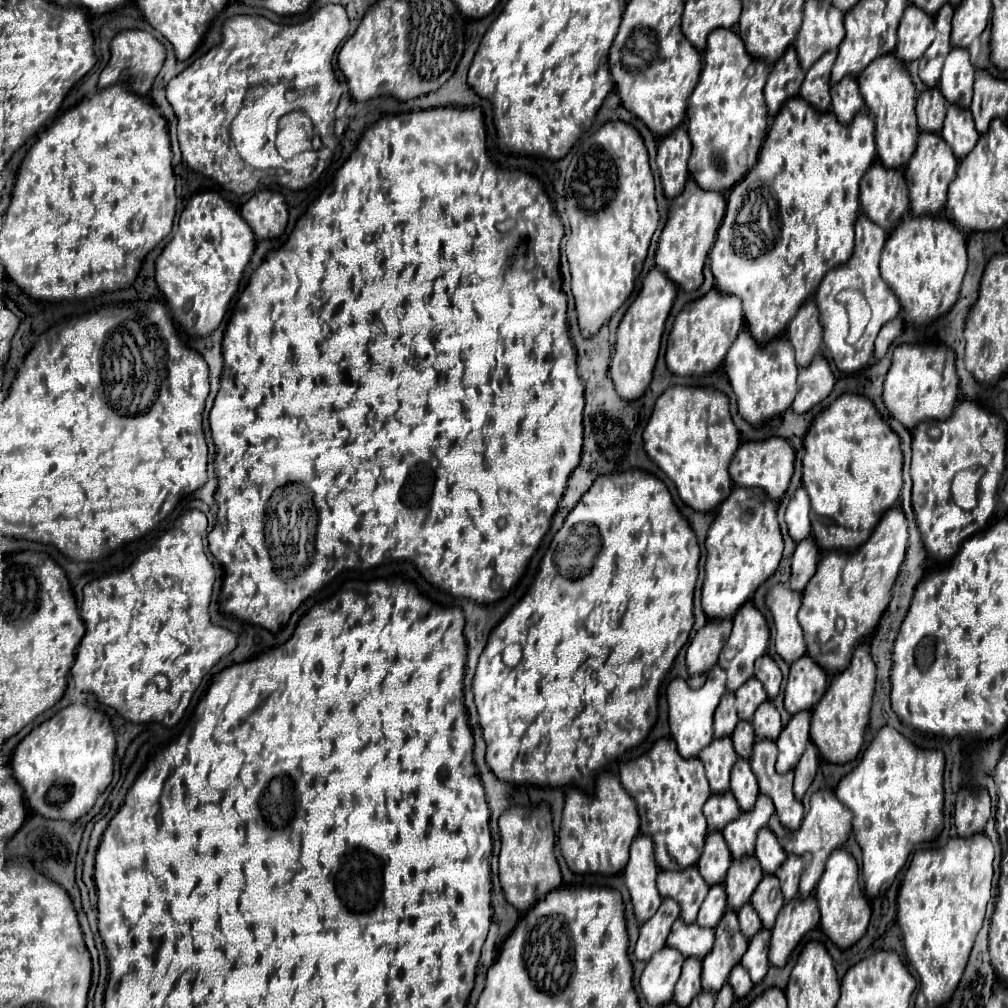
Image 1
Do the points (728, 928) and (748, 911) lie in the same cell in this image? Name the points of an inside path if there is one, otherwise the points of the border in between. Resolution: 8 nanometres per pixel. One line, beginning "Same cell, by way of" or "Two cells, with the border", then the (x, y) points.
Two cells, with the border (737, 913), (740, 932), (742, 932), (742, 934), (744, 934), (745, 936), (745, 939), (749, 941)

